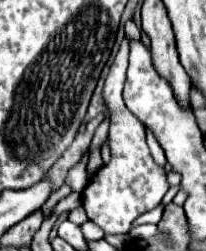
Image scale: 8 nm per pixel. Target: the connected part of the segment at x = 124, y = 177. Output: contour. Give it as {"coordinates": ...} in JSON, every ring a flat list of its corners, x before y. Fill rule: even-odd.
{"coordinates":[[129,36,123,38,121,48,113,60,113,66,103,86,103,100,111,118,111,130,109,130,111,162,107,166,101,166,93,174,93,178,89,180,89,184,81,194,87,218,93,220,105,234,127,234,131,230,131,222,137,216,159,206,161,198,169,190,169,184,165,180,167,170,153,162,149,148,145,144,145,126,127,110,121,98,127,74,127,58,129,58]]}

